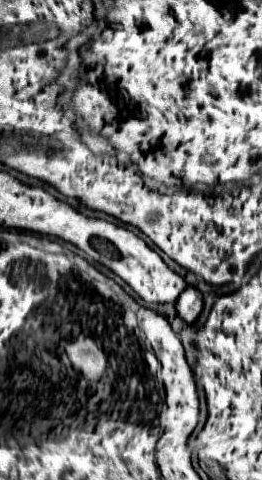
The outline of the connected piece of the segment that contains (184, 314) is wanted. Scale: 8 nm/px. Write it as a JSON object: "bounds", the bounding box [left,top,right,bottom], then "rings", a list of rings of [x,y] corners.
{"bounds":[176,285,202,323],"rings":[[[188,285],[188,289],[184,289],[176,301],[176,311],[186,323],[194,323],[202,311],[202,293],[196,287]]]}

